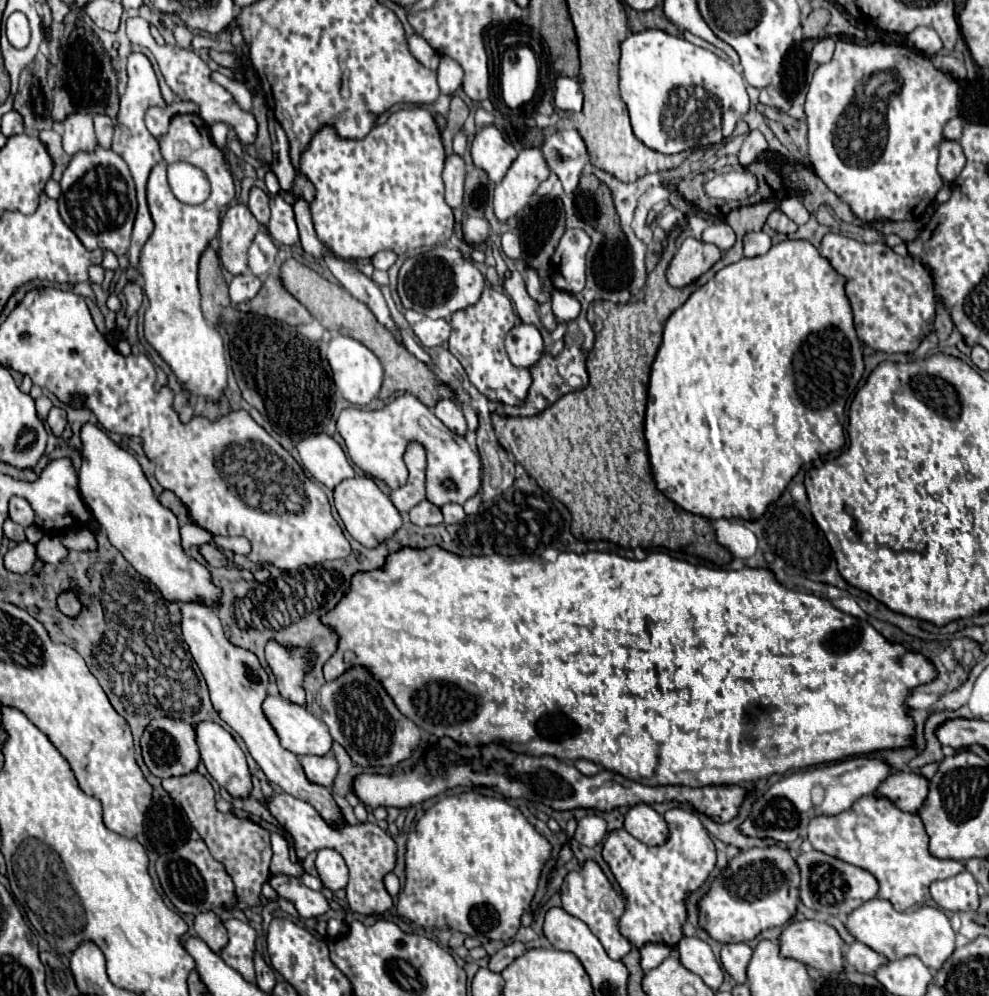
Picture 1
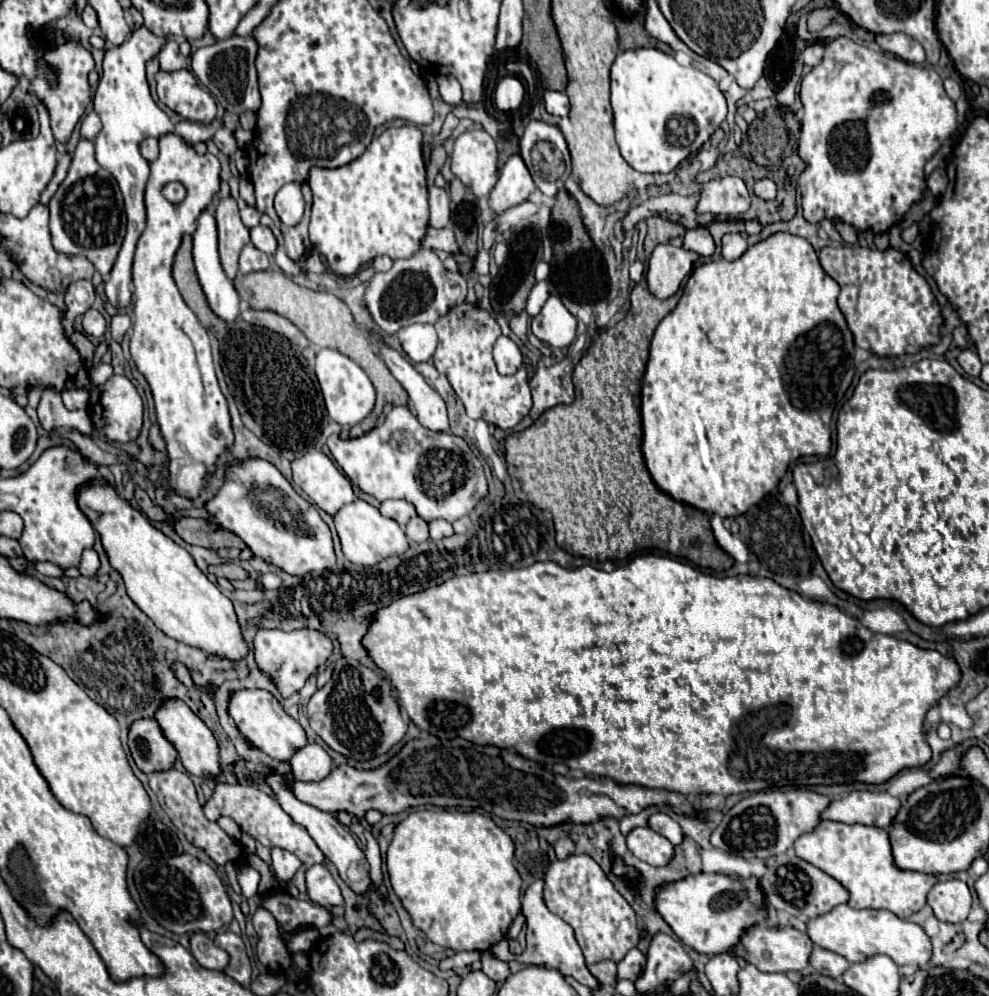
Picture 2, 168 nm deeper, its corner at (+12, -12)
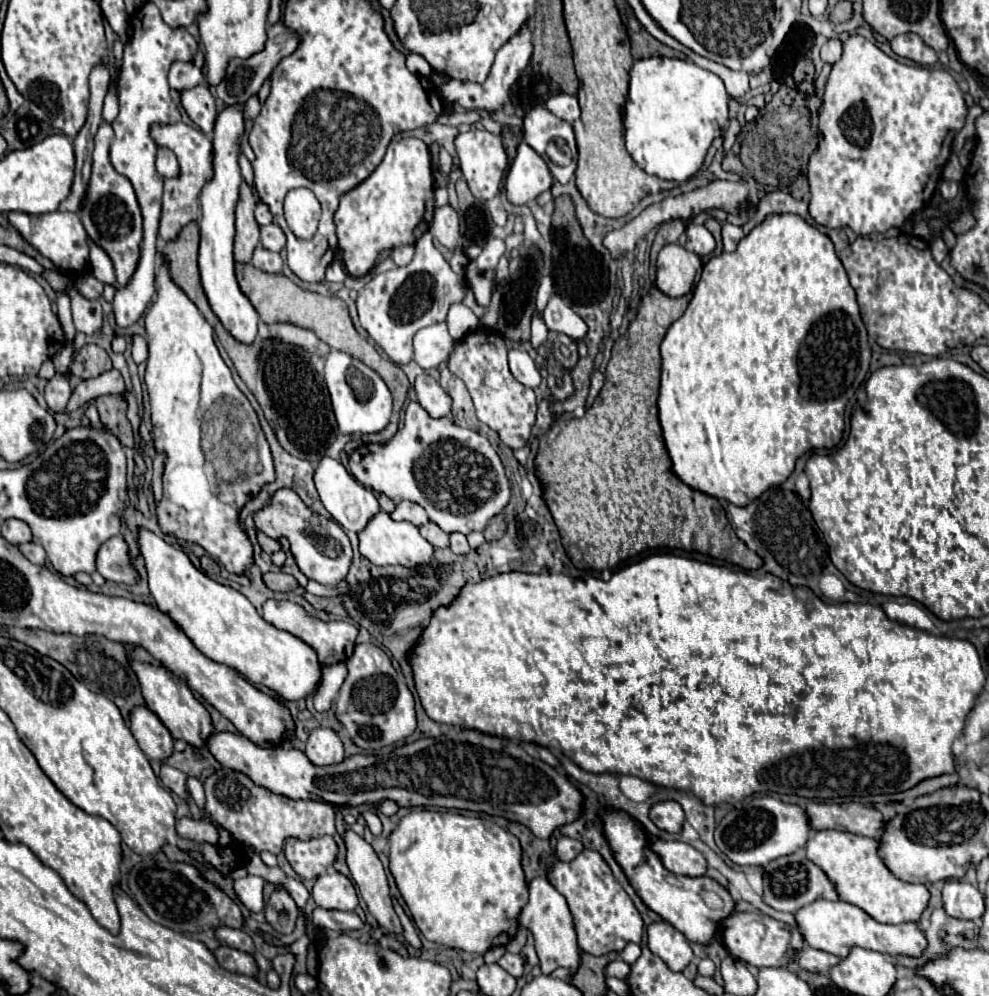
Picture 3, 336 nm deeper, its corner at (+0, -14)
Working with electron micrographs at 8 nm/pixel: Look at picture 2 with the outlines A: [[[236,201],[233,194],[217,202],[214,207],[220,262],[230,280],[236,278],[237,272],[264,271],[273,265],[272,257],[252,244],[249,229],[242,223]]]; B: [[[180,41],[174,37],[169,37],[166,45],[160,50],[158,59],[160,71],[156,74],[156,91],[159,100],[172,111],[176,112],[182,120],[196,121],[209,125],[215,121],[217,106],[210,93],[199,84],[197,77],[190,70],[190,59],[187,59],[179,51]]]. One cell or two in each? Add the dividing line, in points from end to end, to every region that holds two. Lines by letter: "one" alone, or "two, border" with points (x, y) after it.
A: two, border (250, 242), (239, 253), (239, 271)
B: two, border (189, 68), (171, 71), (160, 70)

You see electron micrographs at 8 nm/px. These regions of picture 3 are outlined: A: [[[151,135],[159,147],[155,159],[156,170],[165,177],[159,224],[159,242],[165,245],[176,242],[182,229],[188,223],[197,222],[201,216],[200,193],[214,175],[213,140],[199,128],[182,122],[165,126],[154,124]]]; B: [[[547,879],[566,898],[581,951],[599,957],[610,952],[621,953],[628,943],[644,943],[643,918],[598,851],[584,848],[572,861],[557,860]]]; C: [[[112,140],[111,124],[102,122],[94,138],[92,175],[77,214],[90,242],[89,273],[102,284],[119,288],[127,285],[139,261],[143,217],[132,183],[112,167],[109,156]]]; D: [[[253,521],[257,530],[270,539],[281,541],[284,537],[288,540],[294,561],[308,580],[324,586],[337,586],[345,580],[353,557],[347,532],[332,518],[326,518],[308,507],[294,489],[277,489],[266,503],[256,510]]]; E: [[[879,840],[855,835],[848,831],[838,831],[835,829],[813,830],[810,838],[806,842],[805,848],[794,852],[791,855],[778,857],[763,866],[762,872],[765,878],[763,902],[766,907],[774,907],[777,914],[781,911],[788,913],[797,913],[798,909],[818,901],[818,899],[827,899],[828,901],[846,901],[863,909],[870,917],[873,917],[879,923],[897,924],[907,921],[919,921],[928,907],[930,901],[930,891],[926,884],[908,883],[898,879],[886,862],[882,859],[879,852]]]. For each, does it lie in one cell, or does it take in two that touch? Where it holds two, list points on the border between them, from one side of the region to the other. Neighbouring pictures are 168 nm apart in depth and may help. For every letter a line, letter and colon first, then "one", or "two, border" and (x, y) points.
A: two, border (159, 147), (169, 148), (178, 165), (177, 173), (165, 178)
B: one
C: two, border (90, 243), (99, 246), (110, 259), (114, 277), (119, 286)
D: one
E: two, border (804, 849), (806, 855), (835, 886), (840, 899)

